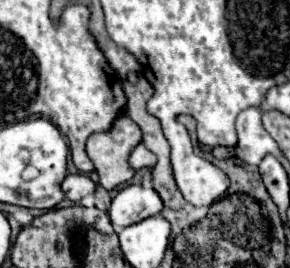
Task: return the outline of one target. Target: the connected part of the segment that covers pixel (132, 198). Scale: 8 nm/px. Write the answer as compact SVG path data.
M132 184L118 192L110 206L110 220L116 228L126 228L162 212L162 200L152 186Z

